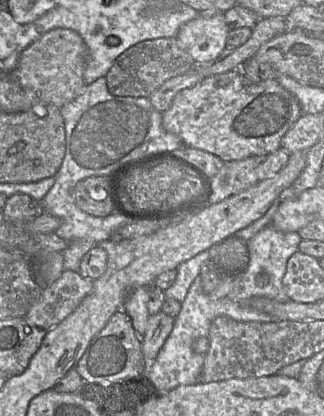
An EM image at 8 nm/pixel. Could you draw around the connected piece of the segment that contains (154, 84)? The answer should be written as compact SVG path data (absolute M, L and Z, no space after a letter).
M159 38L146 40L131 46L124 51L113 63L106 74L108 91L119 97L149 97L165 81L178 75L184 74L196 65L193 58L182 49L176 38Z

